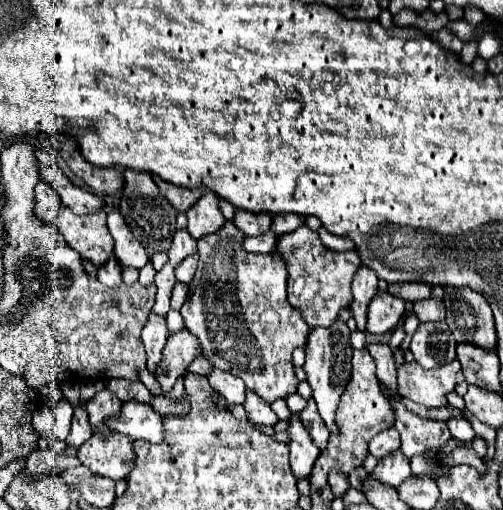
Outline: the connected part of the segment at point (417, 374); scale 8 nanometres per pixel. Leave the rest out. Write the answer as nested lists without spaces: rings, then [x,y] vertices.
[[[458,360],[434,370],[424,370],[416,362],[412,364],[404,362],[398,368],[398,394],[426,408],[448,406],[446,394],[454,390],[458,372],[460,372]]]

